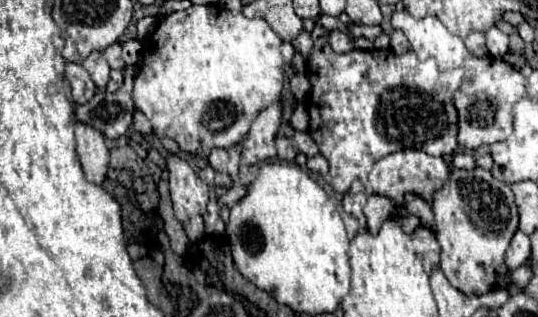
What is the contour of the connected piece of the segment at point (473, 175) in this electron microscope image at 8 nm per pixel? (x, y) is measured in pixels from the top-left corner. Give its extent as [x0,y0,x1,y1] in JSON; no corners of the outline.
[433,168,519,294]

